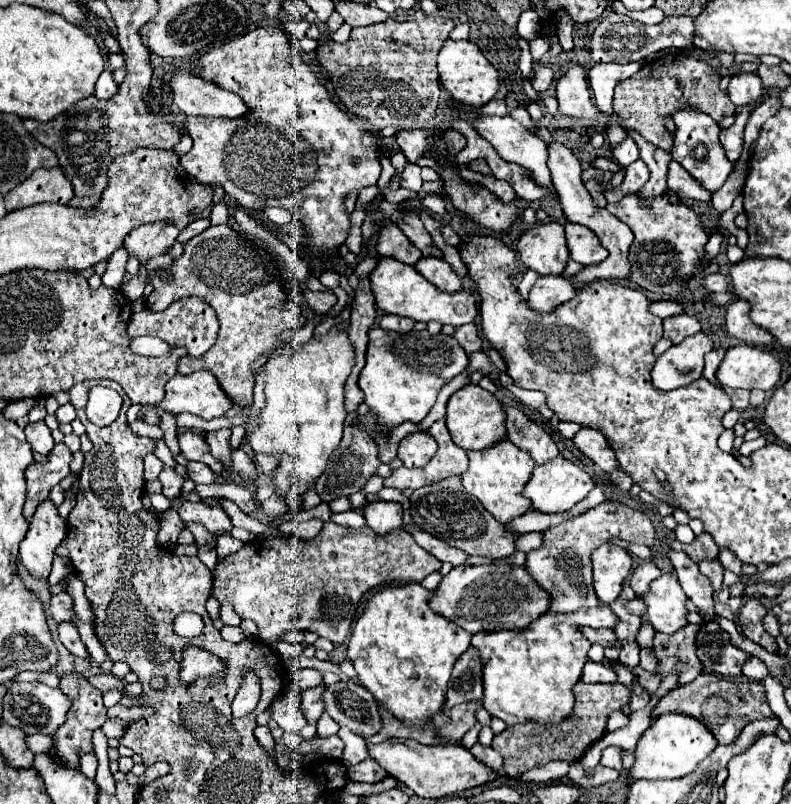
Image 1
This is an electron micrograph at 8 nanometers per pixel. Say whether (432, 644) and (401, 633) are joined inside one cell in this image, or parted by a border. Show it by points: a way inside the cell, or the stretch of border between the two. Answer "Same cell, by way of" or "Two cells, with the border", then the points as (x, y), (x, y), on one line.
Same cell, by way of (417, 638)

